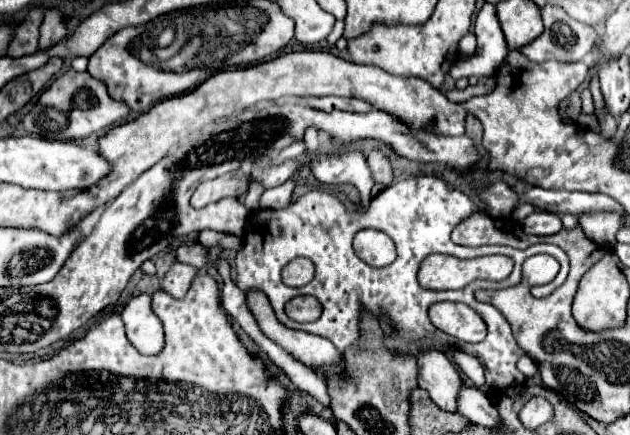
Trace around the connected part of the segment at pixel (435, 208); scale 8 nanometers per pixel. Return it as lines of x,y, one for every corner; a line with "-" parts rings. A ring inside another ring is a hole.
434,175
411,176
401,183
395,183
395,185
387,187
385,191
381,191
371,201
367,211
357,209
353,213
349,213
345,209
345,205
331,193
309,191
309,193
301,195
297,201
293,201
287,209
279,209
279,211
263,209
253,215
251,223
255,223
255,227
247,229
247,233
243,237
245,245
235,257
235,267
237,267
235,283
243,291
249,291
251,287
261,289
269,297
269,301
275,309
275,315
283,325
325,337
325,339
331,340
339,353
345,353
347,347
351,347
353,343
359,343
359,311
365,309
365,311
371,311
373,315
387,313
393,319
399,337
403,337
403,339
435,337
435,339
443,339
451,347
457,347
457,349
477,357
481,367
485,369
487,385
493,389
521,385
521,383
525,383
525,375
517,371
515,363
521,355
525,355
525,351
521,351
521,347
517,347
517,343
509,331
509,323
505,323
503,315
493,305
479,303
475,299
475,291
477,289
505,289
505,287
521,283
523,261
531,255
547,253
547,255
553,255
561,263
561,271
551,283
533,287
533,297
547,297
559,285
563,285
563,281
567,279
569,259
563,249
559,249
555,245
547,245
547,243
537,243
537,247
529,247
525,251
513,249
513,247
503,247
503,245
483,245
483,247
455,245
451,241
453,227
475,211
477,211
477,203
471,197
467,197
465,193
461,193
457,189
449,189
441,179
437,179
-
367,227
379,229
395,241
395,247
397,247
395,263
377,269
377,267
367,265
359,257
355,257
351,241
357,231
367,229
-
431,253
447,253
447,255
463,257
463,259
499,253
499,255
511,257
515,261
515,267
513,267
513,273
499,283
497,281
477,281
477,283
469,283
461,291
425,291
417,283
417,271
419,271
421,261
-
295,257
309,257
315,263
313,281
307,283
305,287
297,287
297,289
287,287
281,281
281,269
-
297,295
313,295
323,305
323,313
315,323
295,323
285,315
285,309
283,309
285,303
-
439,301
459,301
459,303
465,303
471,309
475,309
487,325
487,337
477,345
469,345
465,341
459,341
455,337
441,333
435,325
431,325
431,321
427,317
427,309

